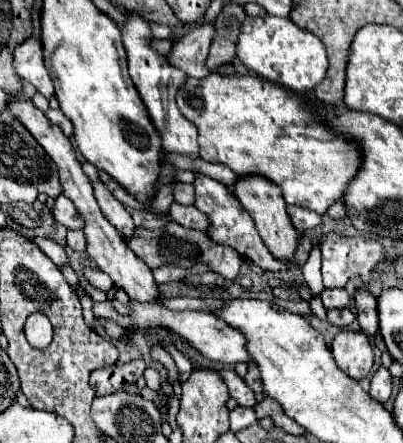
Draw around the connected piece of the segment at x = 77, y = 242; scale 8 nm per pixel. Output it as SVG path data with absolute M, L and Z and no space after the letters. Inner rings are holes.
M67 230L67 246L77 250L77 252L83 252L85 250L83 232L81 230Z

